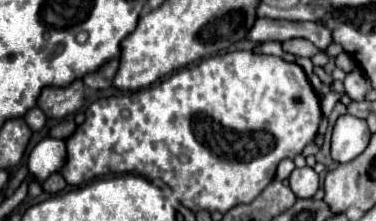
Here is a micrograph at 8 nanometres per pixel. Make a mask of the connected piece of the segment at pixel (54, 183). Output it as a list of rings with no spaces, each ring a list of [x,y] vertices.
[[[59,172],[51,174],[51,176],[43,182],[43,190],[45,190],[47,194],[59,194],[65,186],[67,186],[67,182],[65,182],[65,178],[63,178]]]

